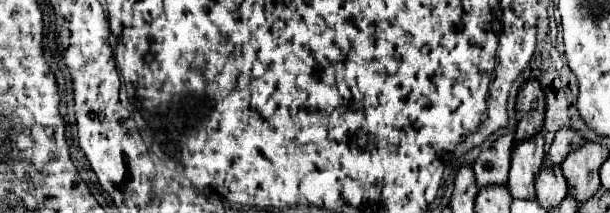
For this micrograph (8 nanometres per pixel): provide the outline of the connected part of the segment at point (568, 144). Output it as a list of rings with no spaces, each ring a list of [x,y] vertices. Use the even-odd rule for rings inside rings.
[[[562,128],[556,132],[556,138],[544,158],[544,162],[548,162],[548,166],[558,166],[564,162],[564,158],[572,152],[572,150],[578,150],[580,144],[584,144],[584,138],[574,132],[574,130],[568,130],[568,128]]]

